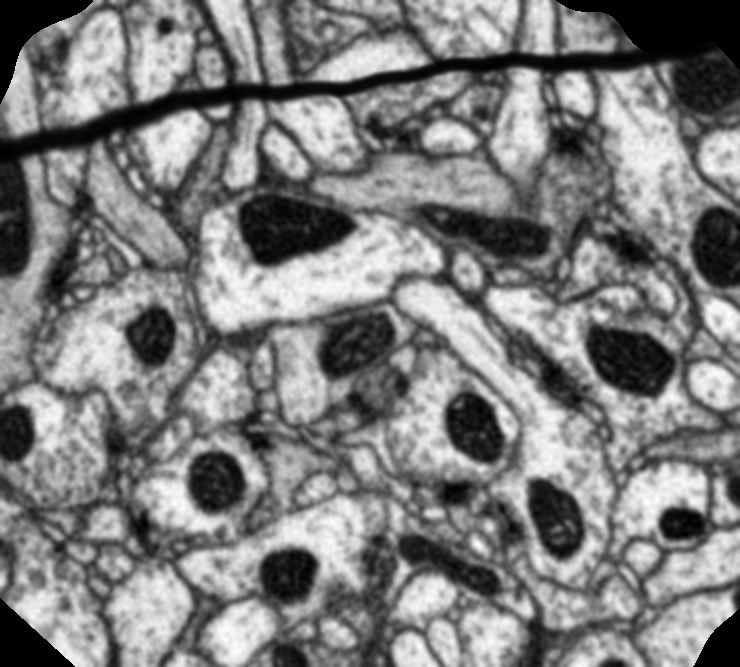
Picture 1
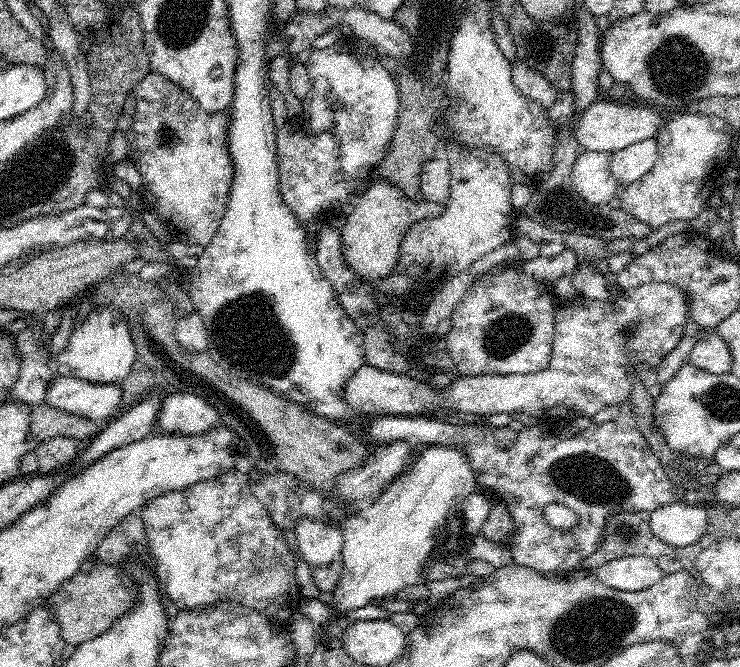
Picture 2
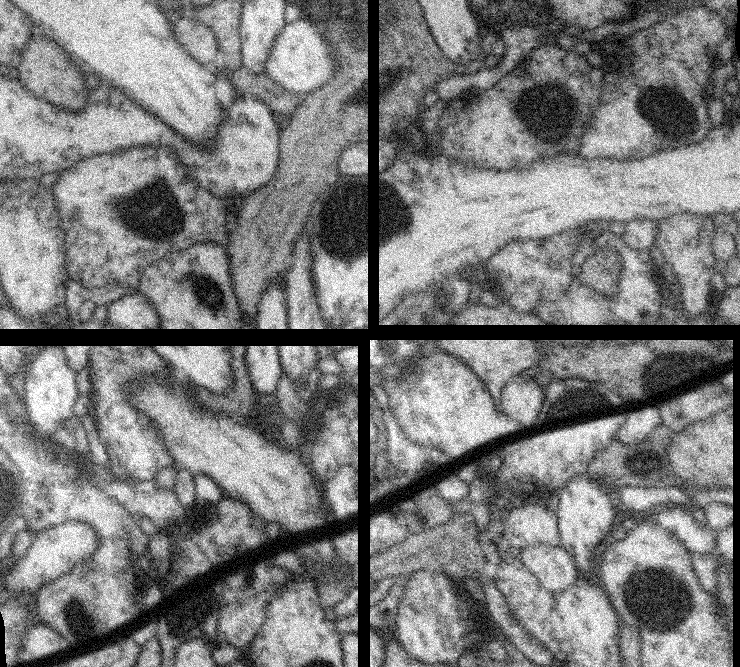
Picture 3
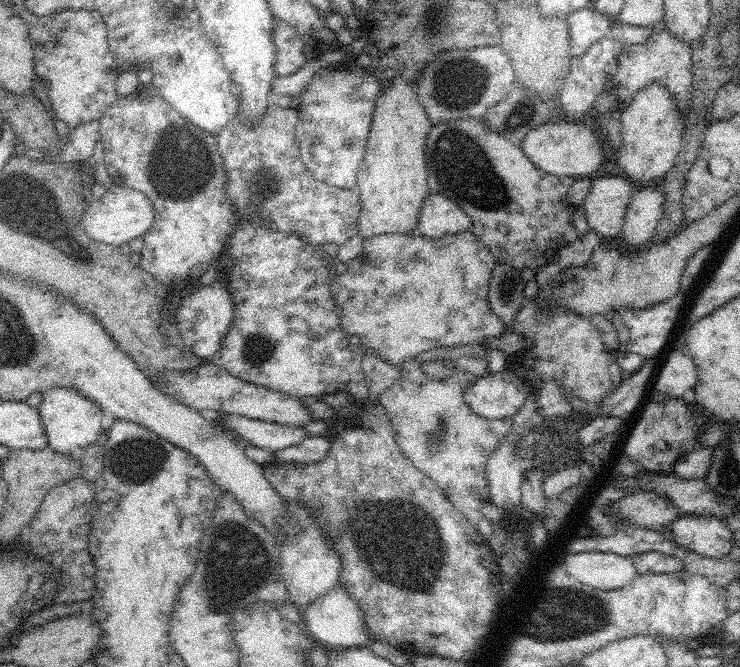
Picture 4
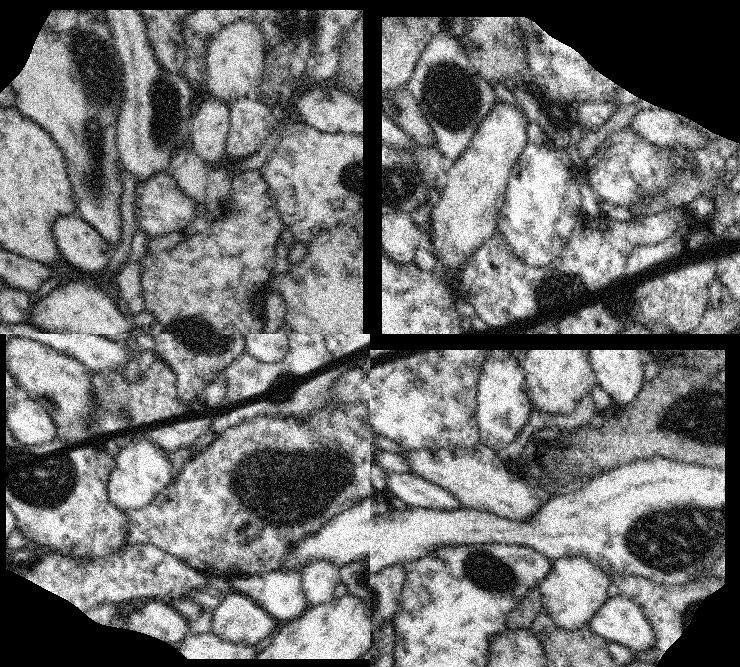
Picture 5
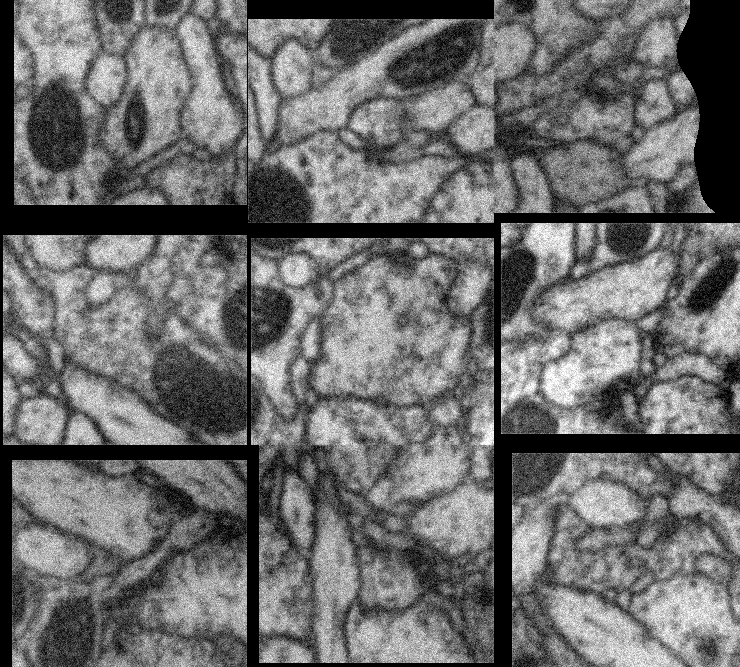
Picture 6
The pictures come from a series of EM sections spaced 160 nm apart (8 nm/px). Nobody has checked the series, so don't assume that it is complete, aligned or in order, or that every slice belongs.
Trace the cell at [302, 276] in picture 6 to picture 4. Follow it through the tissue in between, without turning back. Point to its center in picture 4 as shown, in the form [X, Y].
[500, 395]

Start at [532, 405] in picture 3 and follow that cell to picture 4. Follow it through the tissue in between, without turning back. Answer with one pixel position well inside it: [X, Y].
[440, 218]

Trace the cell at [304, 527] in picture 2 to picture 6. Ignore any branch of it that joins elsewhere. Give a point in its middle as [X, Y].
[82, 439]

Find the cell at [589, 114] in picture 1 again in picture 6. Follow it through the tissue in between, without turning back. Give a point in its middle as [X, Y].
[41, 421]

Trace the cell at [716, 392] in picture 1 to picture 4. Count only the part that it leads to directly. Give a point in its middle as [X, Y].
[710, 537]

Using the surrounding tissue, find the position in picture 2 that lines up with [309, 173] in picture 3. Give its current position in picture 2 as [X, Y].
[201, 375]

